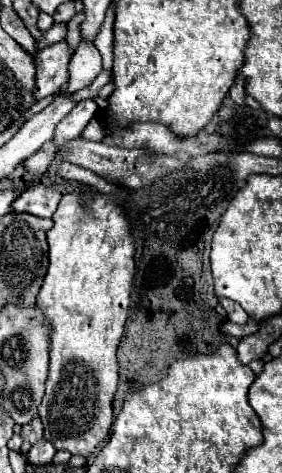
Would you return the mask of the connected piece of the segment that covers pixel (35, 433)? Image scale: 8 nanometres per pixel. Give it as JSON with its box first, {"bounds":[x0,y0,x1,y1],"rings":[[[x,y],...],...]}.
{"bounds":[20,416,42,444],"rings":[[[34,416],[34,420],[32,420],[30,424],[22,426],[20,436],[22,436],[22,440],[26,440],[26,442],[30,442],[30,444],[42,440],[42,422],[40,422],[40,418]]]}

